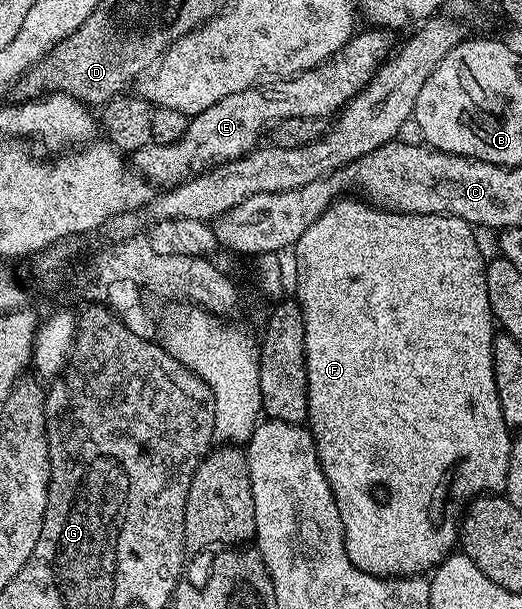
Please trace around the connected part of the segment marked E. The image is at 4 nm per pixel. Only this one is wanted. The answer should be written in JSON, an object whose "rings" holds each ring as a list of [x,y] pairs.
{"rings":[[[382,27],[369,28],[364,33],[357,32],[336,56],[315,69],[295,73],[294,76],[285,79],[271,80],[266,83],[270,85],[264,86],[263,89],[251,87],[244,91],[236,91],[232,95],[224,95],[224,99],[212,103],[212,107],[190,118],[184,135],[176,143],[151,143],[140,147],[132,155],[133,168],[155,186],[170,187],[175,183],[185,182],[195,171],[205,170],[215,163],[236,161],[249,153],[259,144],[258,132],[261,131],[262,125],[268,124],[269,121],[281,123],[284,119],[297,117],[333,118],[366,88],[375,73],[391,56],[390,48],[393,47],[394,41],[386,34],[389,32]]]}

